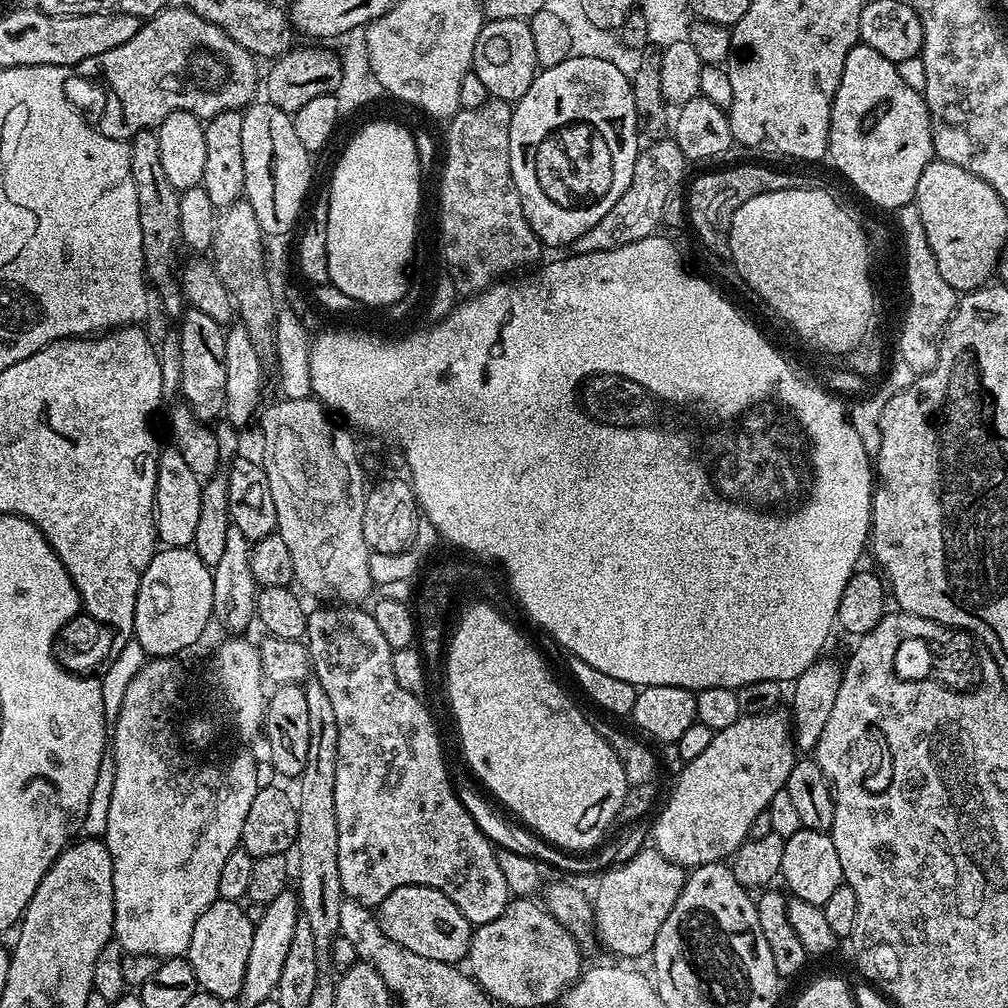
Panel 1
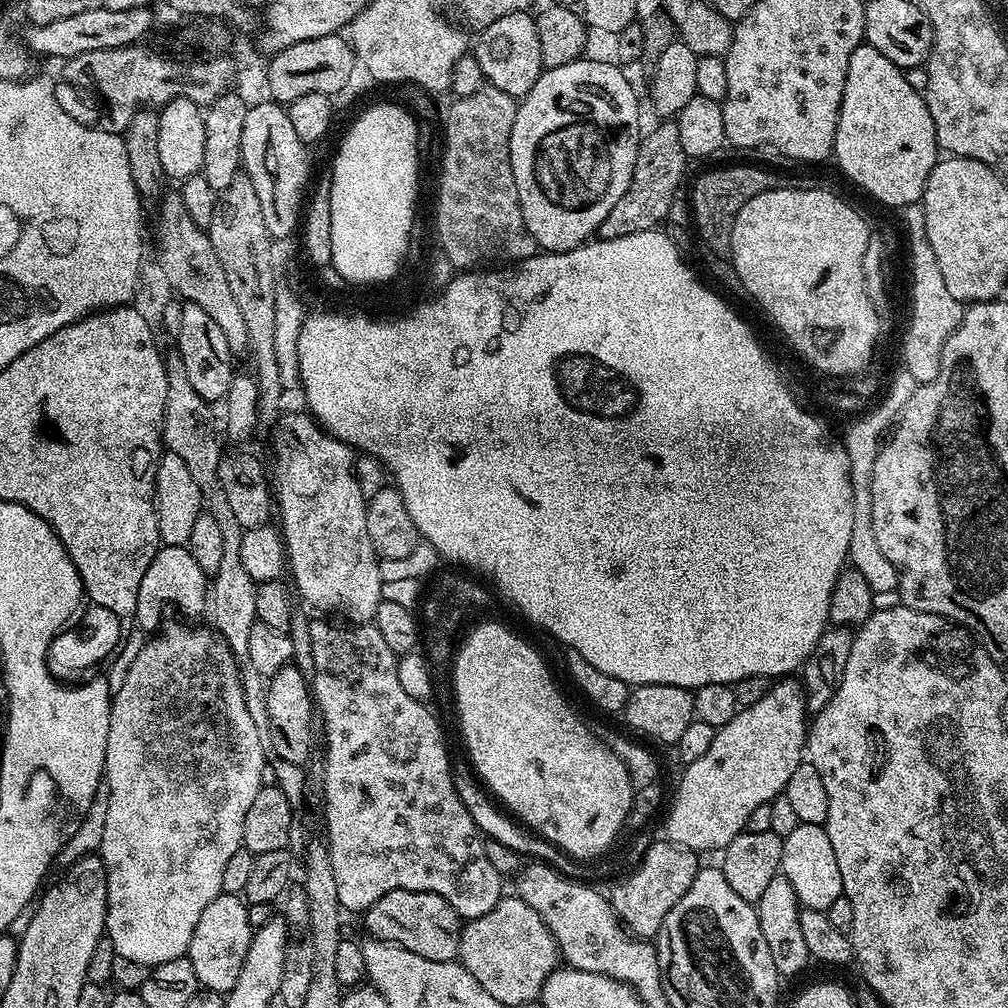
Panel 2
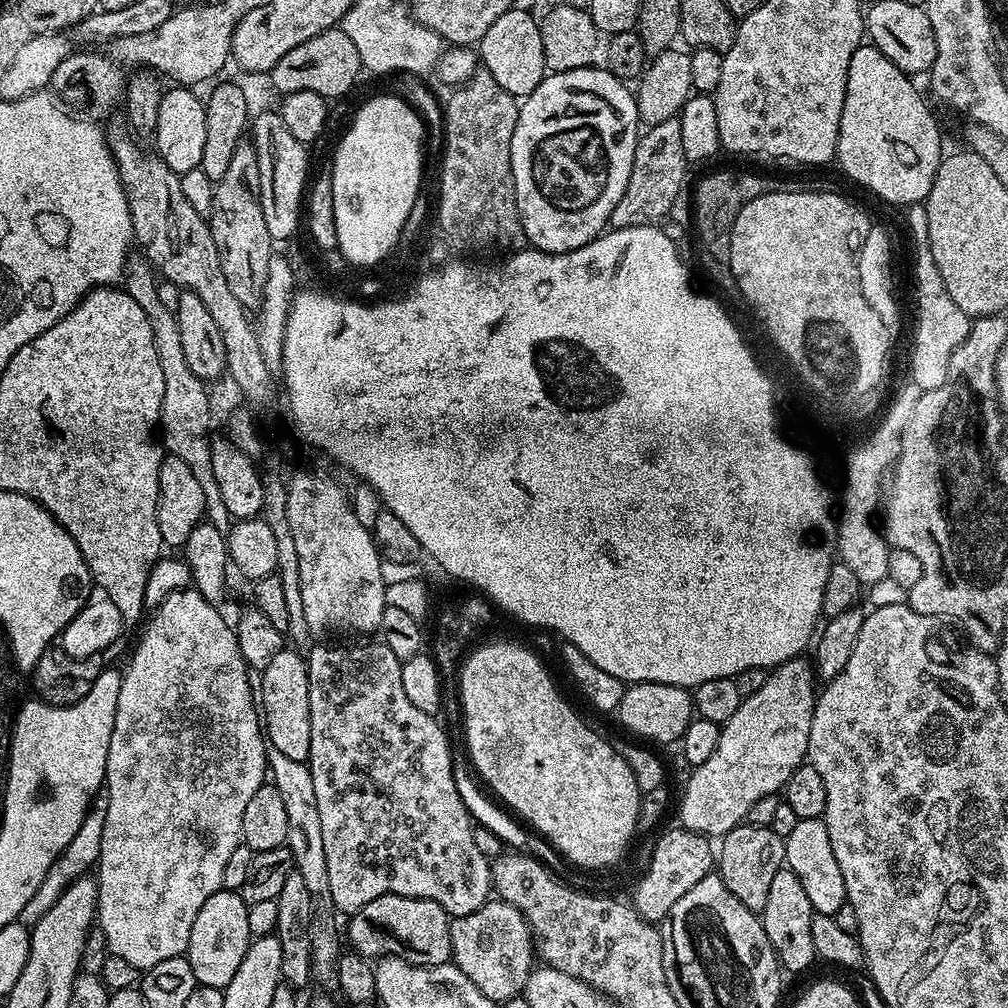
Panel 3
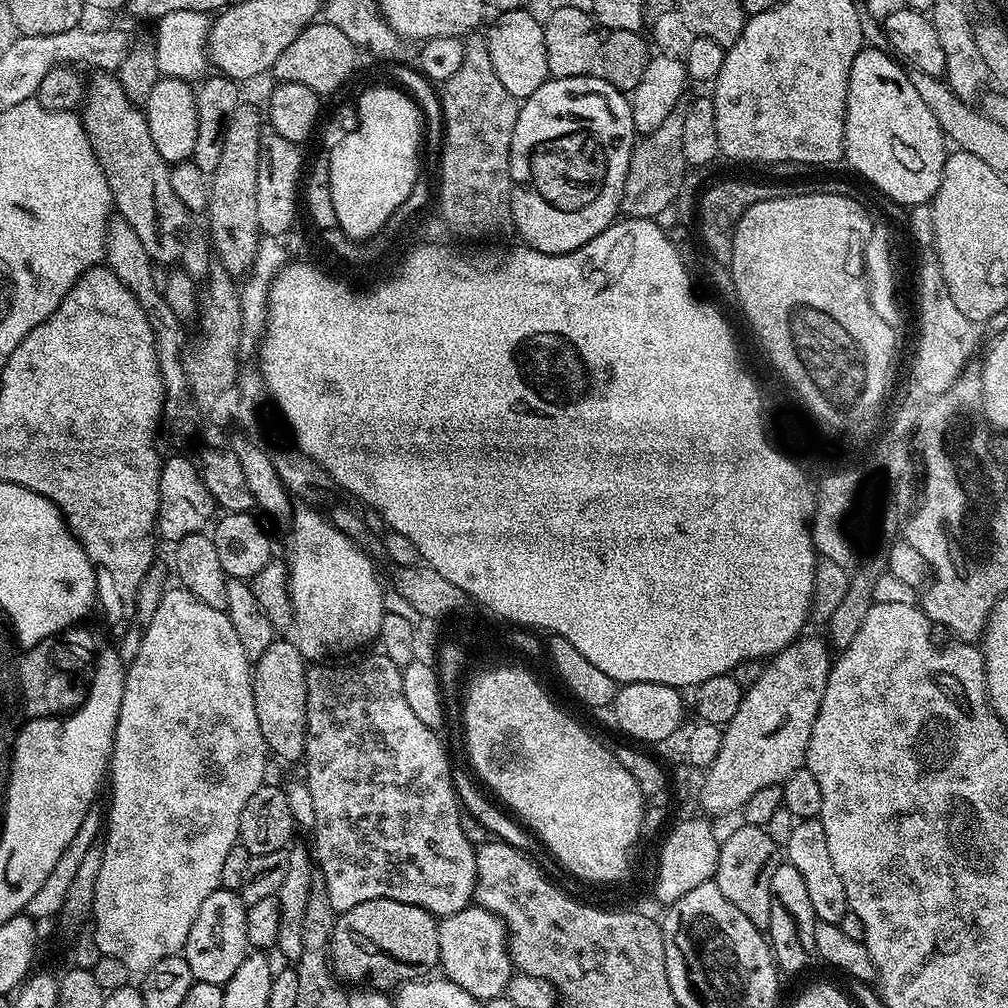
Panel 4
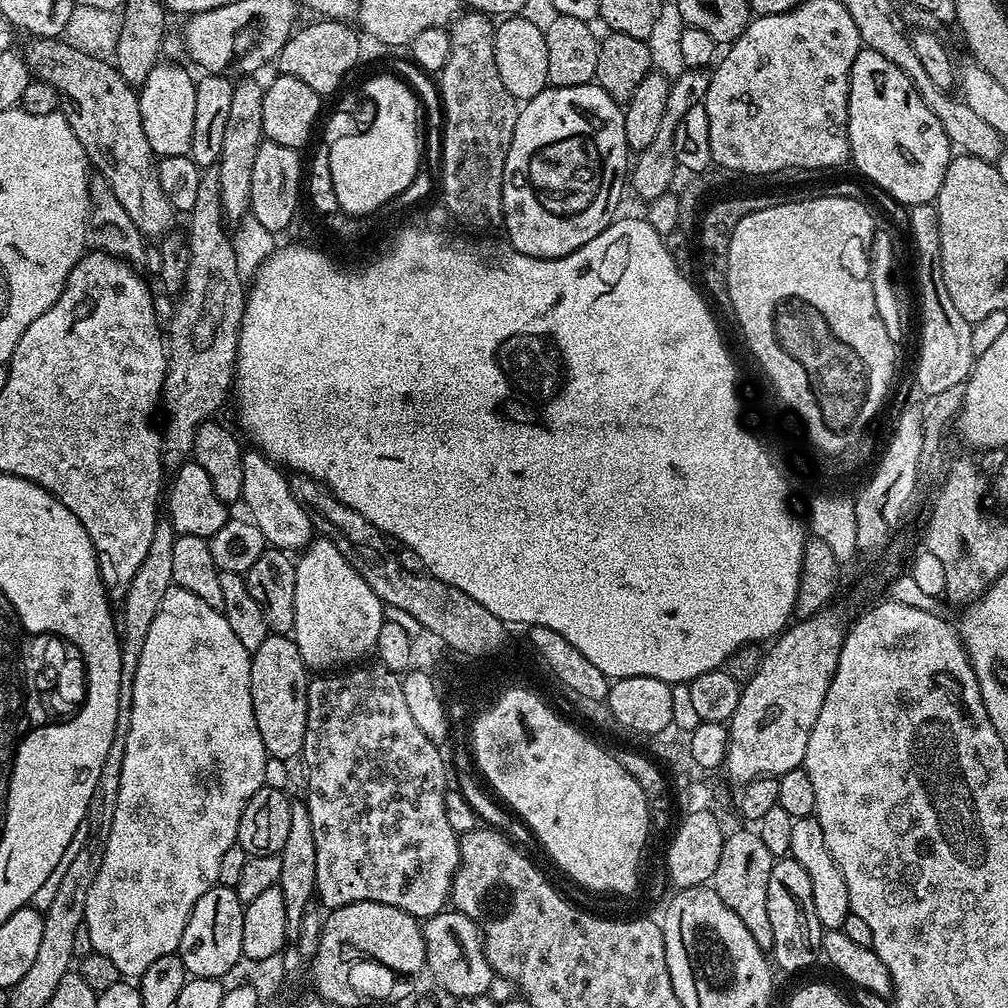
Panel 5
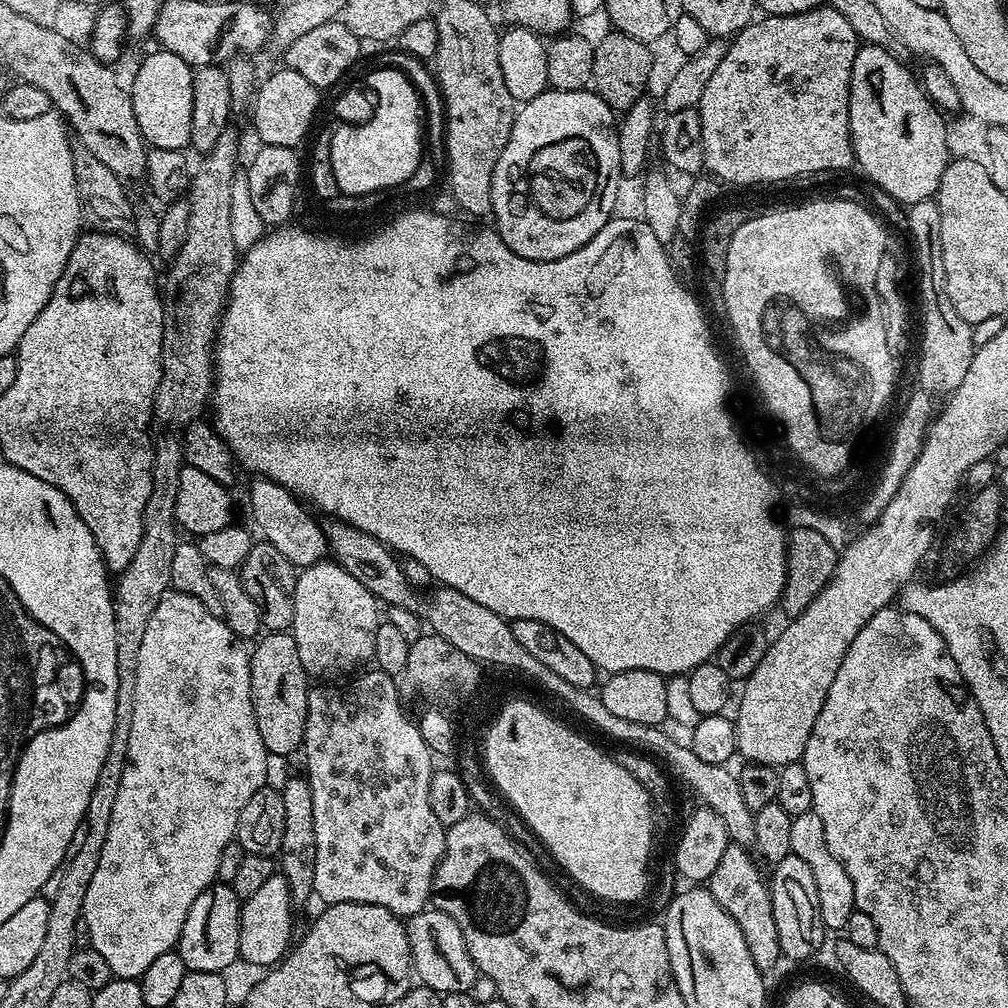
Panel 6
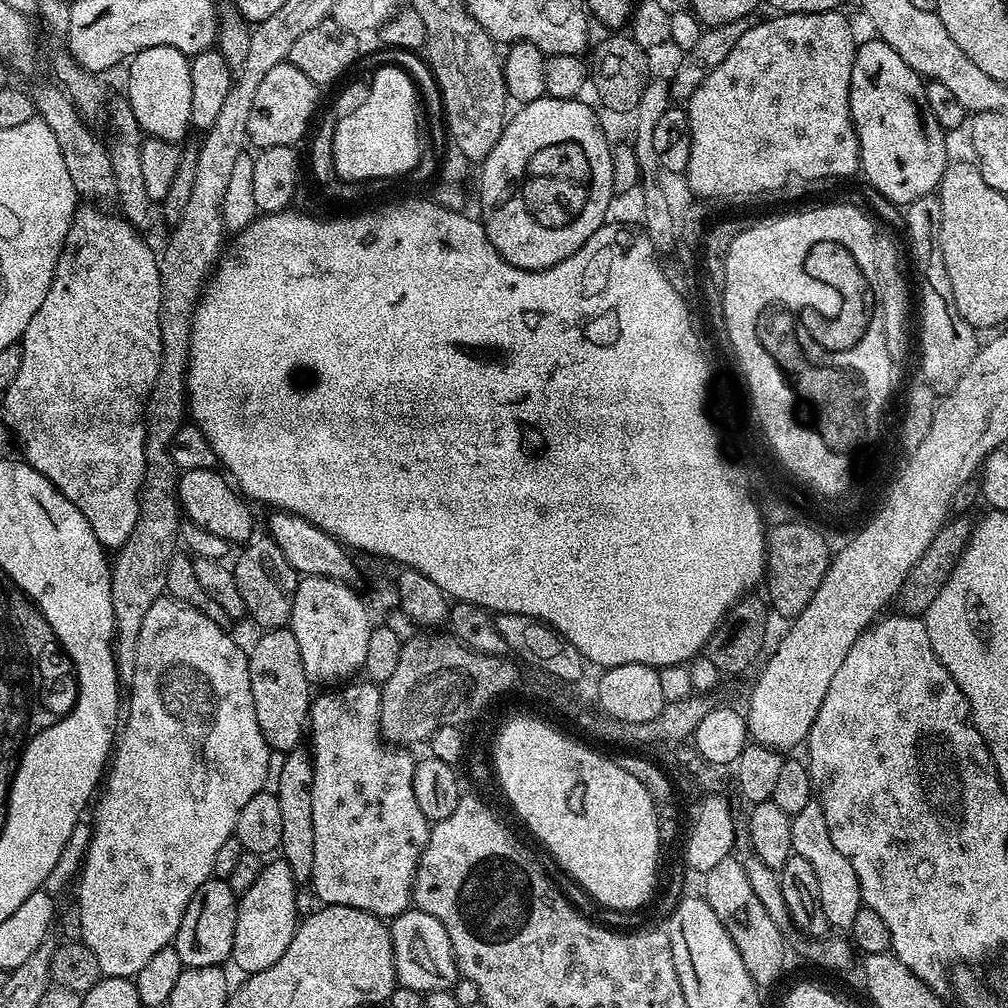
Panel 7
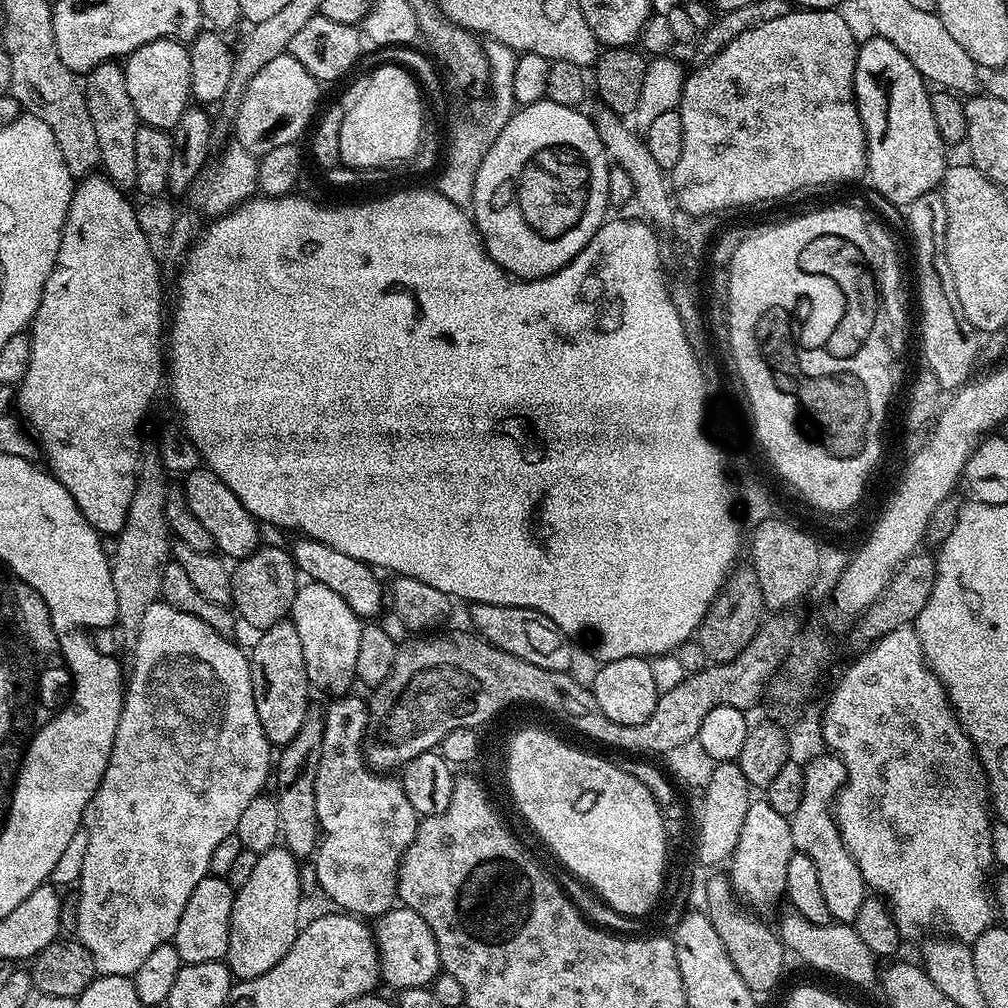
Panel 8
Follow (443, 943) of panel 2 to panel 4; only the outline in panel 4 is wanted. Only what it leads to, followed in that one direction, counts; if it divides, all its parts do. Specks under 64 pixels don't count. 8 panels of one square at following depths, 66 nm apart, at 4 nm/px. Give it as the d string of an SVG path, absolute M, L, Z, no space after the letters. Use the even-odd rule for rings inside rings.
M378 898L370 902L362 902L350 910L339 913L333 936L329 940L331 966L341 981L371 982L381 990L392 990L404 983L423 977L440 962L438 950L438 920L431 912L418 906L410 906L406 902L394 902L390 898Z

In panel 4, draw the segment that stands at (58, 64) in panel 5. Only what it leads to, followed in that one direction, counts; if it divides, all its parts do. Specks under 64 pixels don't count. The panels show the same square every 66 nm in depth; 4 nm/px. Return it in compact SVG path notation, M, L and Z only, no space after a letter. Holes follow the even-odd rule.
M93 71L91 73L90 79L86 84L86 91L82 101L82 123L86 134L90 138L90 146L94 150L94 154L98 158L98 162L102 166L104 171L104 177L106 182L110 186L112 191L112 203L114 205L115 211L120 215L122 219L126 222L130 222L130 226L134 230L134 234L138 234L138 239L141 240L142 246L146 246L146 254L150 254L150 258L157 265L160 266L179 266L185 268L190 275L200 278L209 271L210 263L208 264L208 252L210 256L210 240L206 235L205 229L202 227L201 221L200 224L197 217L189 210L186 206L182 206L182 201L178 199L178 194L174 194L174 190L170 187L170 174L172 169L167 164L167 162L162 158L162 154L158 154L158 149L154 146L154 138L150 138L150 126L146 122L143 111L134 103L130 102L130 98L126 98L126 90L122 90L119 79L111 71Z

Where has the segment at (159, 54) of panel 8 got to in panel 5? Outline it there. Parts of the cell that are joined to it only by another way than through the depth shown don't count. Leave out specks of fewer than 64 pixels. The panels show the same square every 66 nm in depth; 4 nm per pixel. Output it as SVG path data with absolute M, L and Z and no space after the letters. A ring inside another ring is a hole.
M161 62L146 74L146 82L138 90L142 130L150 141L150 150L156 157L186 156L190 138L194 138L194 94L196 80L176 62Z

